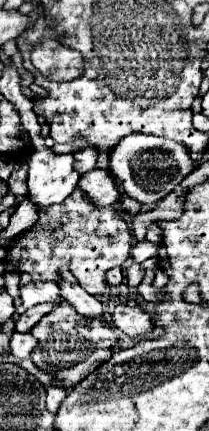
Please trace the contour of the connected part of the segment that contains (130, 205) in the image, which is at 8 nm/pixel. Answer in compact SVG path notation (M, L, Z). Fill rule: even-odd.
M122 187L119 188L120 189L120 198L119 198L119 202L121 203L121 210L124 212L128 212L131 214L137 214L138 212L140 212L141 210L141 204L135 200L133 200L132 198L130 198L122 189Z

